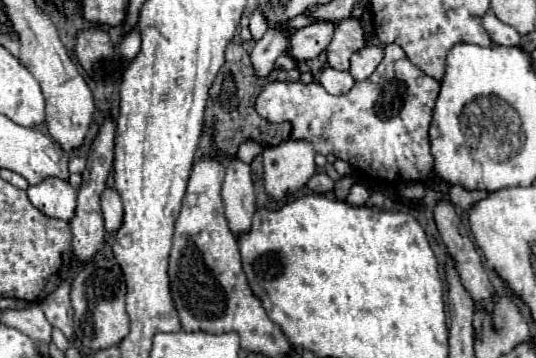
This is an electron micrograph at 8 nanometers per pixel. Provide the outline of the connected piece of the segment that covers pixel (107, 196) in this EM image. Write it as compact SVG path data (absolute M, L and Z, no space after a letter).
M106 189L102 193L102 213L104 213L104 221L106 221L106 231L116 233L122 225L122 215L124 215L122 201L116 191Z

